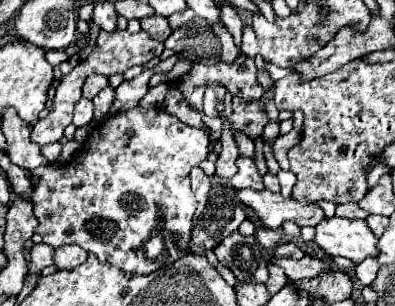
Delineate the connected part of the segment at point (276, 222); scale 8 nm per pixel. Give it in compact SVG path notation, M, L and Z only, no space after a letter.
M243 189L237 195L245 205L257 211L259 219L267 229L279 229L281 223L287 219L295 221L299 227L303 225L315 227L315 223L325 219L325 213L319 205L315 203L303 205L293 197L283 197L279 193L271 193L269 189L263 189L263 191Z

